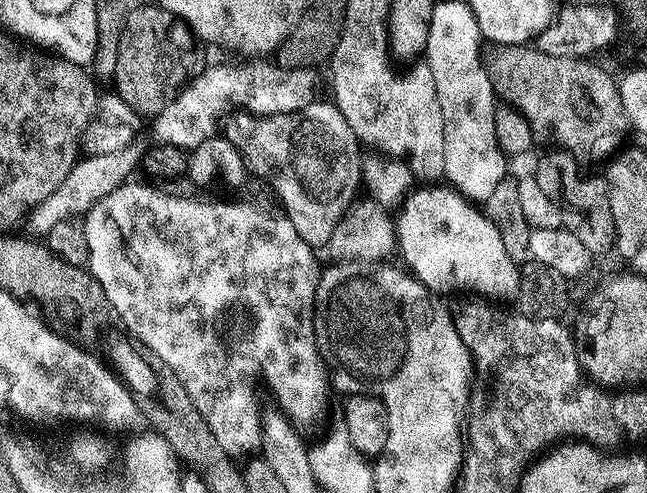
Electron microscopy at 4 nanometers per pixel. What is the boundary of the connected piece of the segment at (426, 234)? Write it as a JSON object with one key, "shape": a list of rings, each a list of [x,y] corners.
{"shape":[[[440,182],[413,187],[395,213],[394,223],[398,252],[404,255],[403,263],[407,271],[421,280],[430,291],[437,294],[468,292],[464,294],[475,294],[492,302],[515,301],[519,297],[521,269],[506,254],[506,246],[502,246],[502,234],[498,234],[494,222],[490,222],[485,212],[455,188]]]}

